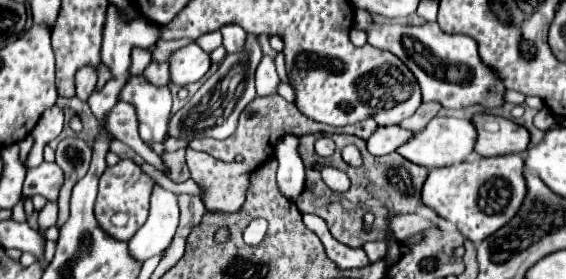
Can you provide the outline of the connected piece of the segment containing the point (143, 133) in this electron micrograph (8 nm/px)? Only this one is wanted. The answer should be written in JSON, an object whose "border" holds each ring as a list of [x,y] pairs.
{"border":[[[132,76],[120,92],[120,100],[132,102],[138,112],[140,138],[144,142],[164,142],[172,96],[168,88],[148,84],[142,76]]]}

